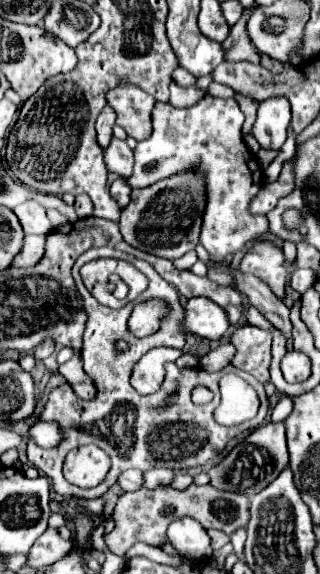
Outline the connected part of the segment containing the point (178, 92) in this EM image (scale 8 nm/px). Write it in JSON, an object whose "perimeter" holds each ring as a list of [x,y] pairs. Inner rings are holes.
{"perimeter":[[[170,84],[170,104],[176,108],[186,108],[196,104],[200,98],[204,98],[208,94],[208,90],[198,88],[198,86],[178,86],[178,84]]]}

